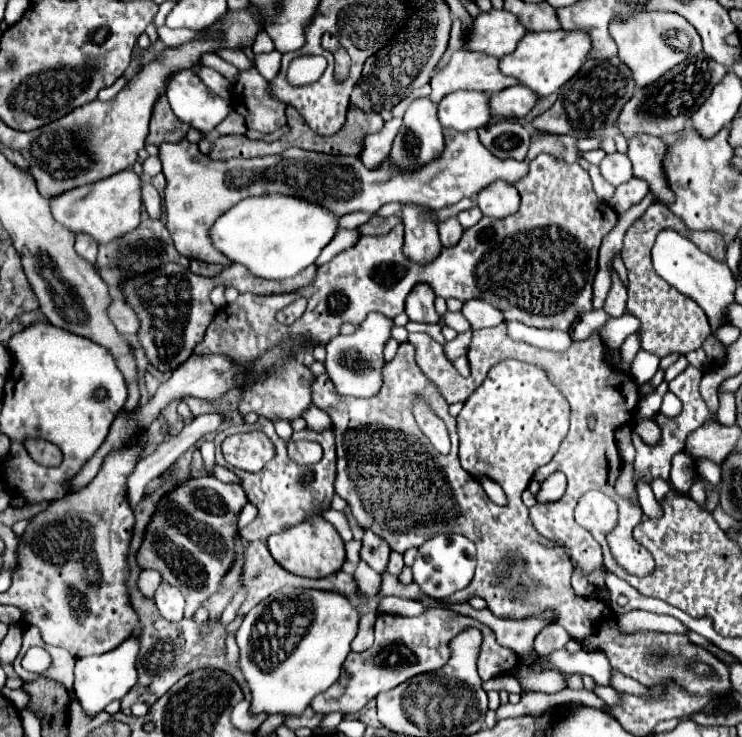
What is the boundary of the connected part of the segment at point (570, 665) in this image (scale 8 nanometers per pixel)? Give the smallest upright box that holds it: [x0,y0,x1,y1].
[546,648,612,686]

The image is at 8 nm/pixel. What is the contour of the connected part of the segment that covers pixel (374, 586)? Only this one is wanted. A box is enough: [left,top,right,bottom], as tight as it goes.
[354,560,380,596]

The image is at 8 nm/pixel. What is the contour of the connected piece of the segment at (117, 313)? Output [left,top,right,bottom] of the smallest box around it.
[108,296,138,334]

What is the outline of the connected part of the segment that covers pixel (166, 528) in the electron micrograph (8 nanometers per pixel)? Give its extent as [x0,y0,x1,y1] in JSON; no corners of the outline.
[136,476,246,618]

